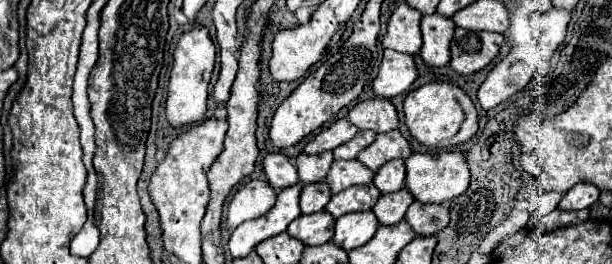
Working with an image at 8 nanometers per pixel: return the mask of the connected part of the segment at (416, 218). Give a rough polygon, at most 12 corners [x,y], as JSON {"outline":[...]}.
{"outline":[[414,200],[406,220],[418,236],[440,232],[450,218],[444,204]]}

